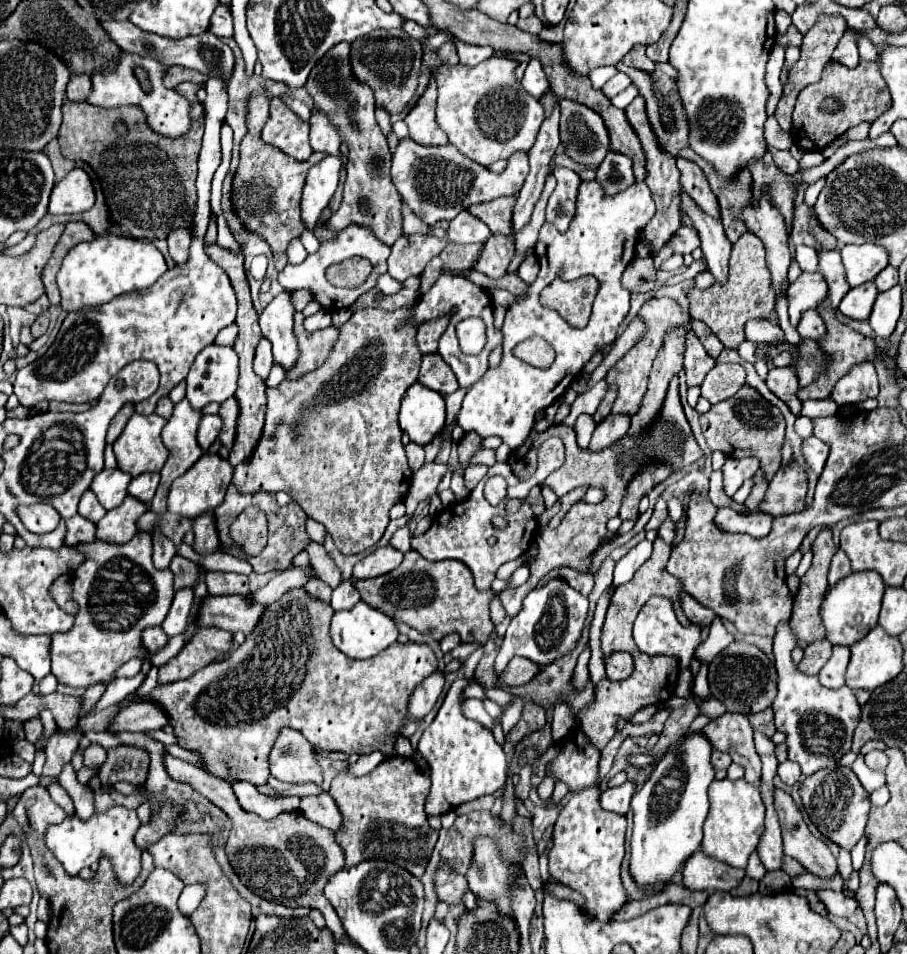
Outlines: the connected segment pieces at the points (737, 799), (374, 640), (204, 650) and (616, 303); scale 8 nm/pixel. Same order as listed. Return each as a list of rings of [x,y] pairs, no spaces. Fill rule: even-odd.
[[[715,779],[709,785],[709,801],[711,801],[711,809],[703,825],[701,851],[709,857],[717,857],[717,861],[725,861],[727,865],[745,869],[747,859],[755,851],[759,843],[759,835],[763,831],[765,805],[761,801],[759,789],[749,785],[745,779],[737,779],[737,781]]]
[[[359,601],[353,609],[349,611],[337,611],[331,621],[331,637],[337,649],[341,649],[345,655],[353,659],[369,659],[375,657],[377,653],[385,651],[389,645],[393,645],[399,637],[399,629],[393,623],[391,617],[385,613],[373,609],[371,605]]]
[[[209,627],[199,629],[197,637],[193,637],[173,661],[165,663],[159,669],[159,683],[173,683],[179,679],[191,677],[195,671],[213,663],[215,659],[229,653],[233,647],[233,633]]]
[[[581,181],[579,185],[579,195],[577,195],[577,213],[569,225],[569,229],[565,233],[559,233],[557,229],[553,229],[547,237],[547,227],[553,227],[553,225],[543,225],[541,231],[539,231],[539,245],[543,247],[543,253],[537,251],[537,255],[541,257],[541,261],[545,263],[539,263],[541,265],[541,271],[539,271],[539,277],[529,285],[529,291],[527,291],[527,299],[525,301],[519,301],[517,305],[511,305],[505,313],[505,323],[503,323],[503,361],[499,367],[495,369],[489,369],[471,389],[469,393],[465,395],[463,399],[463,407],[457,415],[457,423],[465,429],[465,433],[469,431],[477,431],[481,437],[491,437],[491,435],[499,435],[503,439],[503,443],[507,443],[511,449],[517,449],[517,445],[523,445],[525,443],[525,437],[529,437],[531,433],[531,427],[533,427],[533,417],[539,409],[545,409],[549,407],[557,397],[561,397],[569,385],[575,381],[575,377],[581,375],[583,367],[587,365],[587,361],[603,351],[609,343],[615,341],[615,333],[617,333],[617,327],[619,323],[625,319],[625,315],[630,310],[630,296],[631,293],[626,290],[620,284],[621,273],[625,271],[625,267],[629,265],[629,261],[635,257],[635,251],[633,251],[633,245],[639,237],[639,231],[643,231],[643,227],[649,223],[649,219],[653,217],[655,213],[655,203],[651,199],[651,191],[645,183],[635,183],[631,185],[627,191],[623,193],[617,193],[613,197],[607,197],[603,195],[603,189],[597,181]],[[583,275],[593,275],[597,277],[600,282],[599,291],[595,297],[593,303],[593,313],[591,313],[591,319],[587,323],[587,327],[583,329],[575,329],[575,327],[569,327],[565,323],[563,317],[559,317],[557,311],[551,311],[551,309],[543,309],[541,303],[539,303],[539,293],[541,289],[551,283],[555,277],[563,279],[563,281],[571,281],[571,279],[577,279],[577,277],[583,277]],[[529,337],[543,337],[553,349],[555,349],[555,361],[549,369],[537,369],[521,359],[517,359],[515,355],[511,355],[511,349],[515,345],[519,345],[521,341],[529,339]]]

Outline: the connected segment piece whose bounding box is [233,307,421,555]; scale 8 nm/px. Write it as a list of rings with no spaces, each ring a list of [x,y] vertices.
[[[367,307],[367,309],[359,309],[351,315],[351,319],[339,327],[339,337],[329,353],[329,357],[325,359],[323,365],[319,365],[317,369],[301,375],[299,379],[283,379],[277,387],[267,387],[267,419],[265,419],[265,427],[263,427],[263,435],[261,435],[261,441],[259,445],[255,447],[253,451],[253,457],[249,459],[249,463],[243,463],[243,465],[237,465],[235,467],[235,473],[233,473],[233,485],[239,493],[257,493],[257,491],[285,491],[287,495],[291,495],[301,507],[303,511],[313,517],[315,521],[323,523],[327,533],[333,537],[335,541],[335,547],[343,553],[343,555],[351,555],[351,553],[361,553],[365,551],[367,547],[375,545],[387,525],[389,525],[389,511],[391,507],[397,503],[397,501],[403,501],[409,487],[411,487],[411,477],[413,477],[413,471],[407,463],[407,457],[405,457],[405,451],[403,451],[403,443],[401,443],[401,427],[399,427],[399,421],[397,421],[397,415],[399,415],[399,405],[401,405],[401,397],[403,393],[407,391],[407,387],[417,381],[417,373],[419,373],[419,363],[421,363],[421,353],[417,349],[417,345],[413,343],[415,341],[415,331],[413,327],[403,327],[401,321],[409,315],[409,307],[405,309],[397,309],[397,311],[383,311],[383,309],[373,309],[373,307]]]

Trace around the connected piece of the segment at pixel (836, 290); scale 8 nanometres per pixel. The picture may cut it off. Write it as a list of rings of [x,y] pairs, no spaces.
[[[823,251],[819,253],[819,271],[825,277],[829,285],[829,303],[833,309],[839,307],[839,301],[845,297],[845,293],[851,289],[845,281],[845,271],[841,263],[839,251]]]

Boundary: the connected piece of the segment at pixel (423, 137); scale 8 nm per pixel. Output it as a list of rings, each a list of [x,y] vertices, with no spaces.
[[[429,79],[425,93],[419,97],[415,107],[405,117],[405,123],[409,127],[409,137],[421,145],[447,143],[447,135],[441,131],[435,119],[435,103],[437,103],[437,85],[433,79]]]

